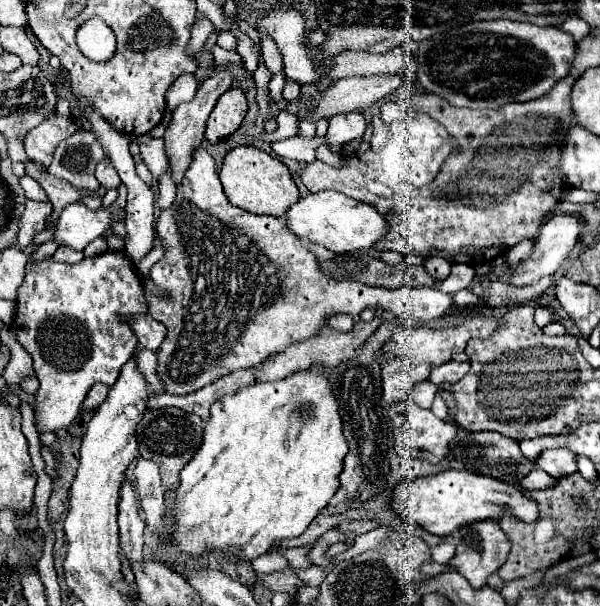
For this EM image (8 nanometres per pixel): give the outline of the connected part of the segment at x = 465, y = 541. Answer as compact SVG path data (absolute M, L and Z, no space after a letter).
M486 518L480 522L472 522L468 526L462 526L458 530L458 538L460 540L456 544L456 554L448 562L448 566L460 572L470 582L472 588L482 588L486 584L486 578L494 574L506 562L508 552L510 552L510 540L498 526L498 520L494 518Z

